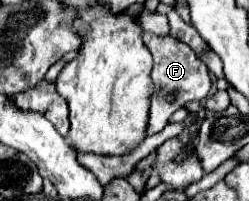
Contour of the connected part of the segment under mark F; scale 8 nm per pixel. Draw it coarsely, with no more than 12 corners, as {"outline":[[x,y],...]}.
{"outline":[[142,33],[154,55],[148,135],[210,93],[196,53],[172,35]]}

